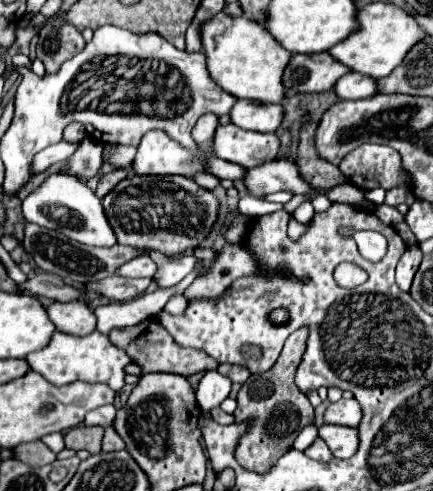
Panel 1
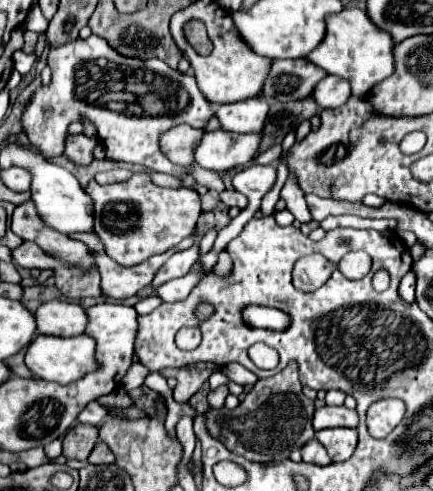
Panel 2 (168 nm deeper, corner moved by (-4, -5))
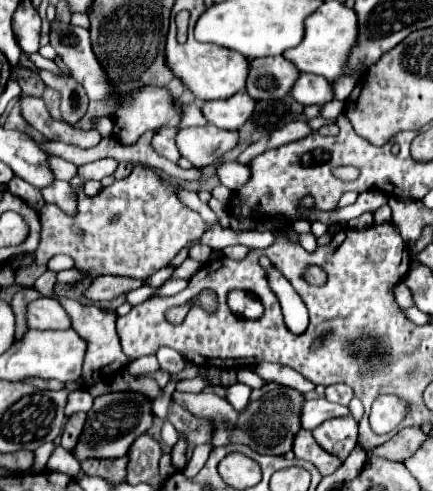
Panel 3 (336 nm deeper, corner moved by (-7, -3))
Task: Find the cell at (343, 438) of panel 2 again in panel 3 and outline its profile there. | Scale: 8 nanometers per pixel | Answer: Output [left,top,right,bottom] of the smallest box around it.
[312,415,358,461]

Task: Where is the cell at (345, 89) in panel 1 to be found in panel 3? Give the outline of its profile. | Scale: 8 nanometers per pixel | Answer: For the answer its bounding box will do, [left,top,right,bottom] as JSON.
[290,73,334,105]

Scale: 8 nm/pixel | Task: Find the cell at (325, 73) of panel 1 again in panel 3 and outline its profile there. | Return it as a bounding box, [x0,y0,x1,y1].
[244,55,300,99]

